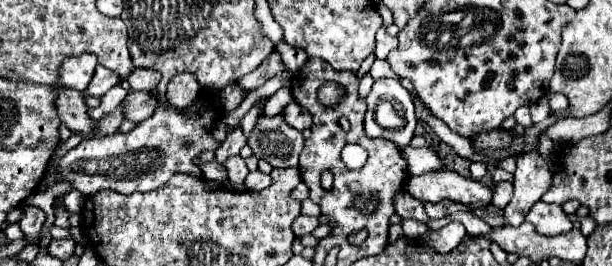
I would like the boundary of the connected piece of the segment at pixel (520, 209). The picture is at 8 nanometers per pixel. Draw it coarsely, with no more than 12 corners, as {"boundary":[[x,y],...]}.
{"boundary":[[536,149],[516,155],[506,223],[520,225],[550,189],[552,173]]}

